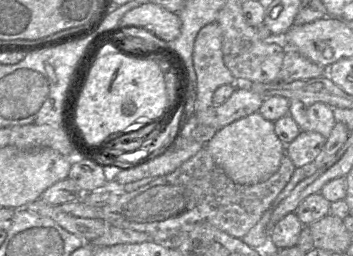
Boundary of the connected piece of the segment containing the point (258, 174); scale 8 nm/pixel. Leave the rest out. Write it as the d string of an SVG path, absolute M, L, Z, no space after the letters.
M259 112L218 130L204 147L227 176L242 185L257 184L269 179L278 170L286 150L286 145L275 134L274 122L266 120Z

